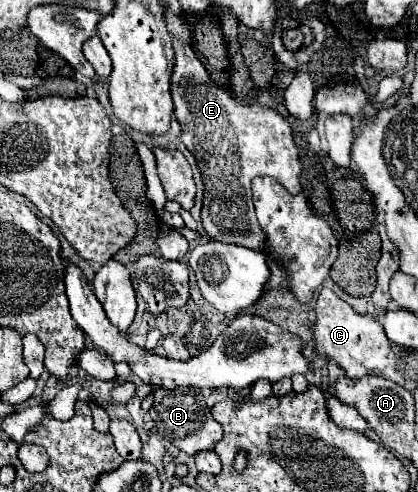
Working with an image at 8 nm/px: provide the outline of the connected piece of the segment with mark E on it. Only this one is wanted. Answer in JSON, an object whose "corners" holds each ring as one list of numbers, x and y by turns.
{"corners":[[175,39,173,49,175,69,171,77,171,95,181,125,181,141,195,155,205,183,201,211,203,229,213,241,237,243,269,257,269,251,265,249,265,233,261,233,255,217,251,179,255,175,271,175,291,195,301,191,299,147,293,139,293,131,279,113,265,105,237,103,209,77,189,43]]}

